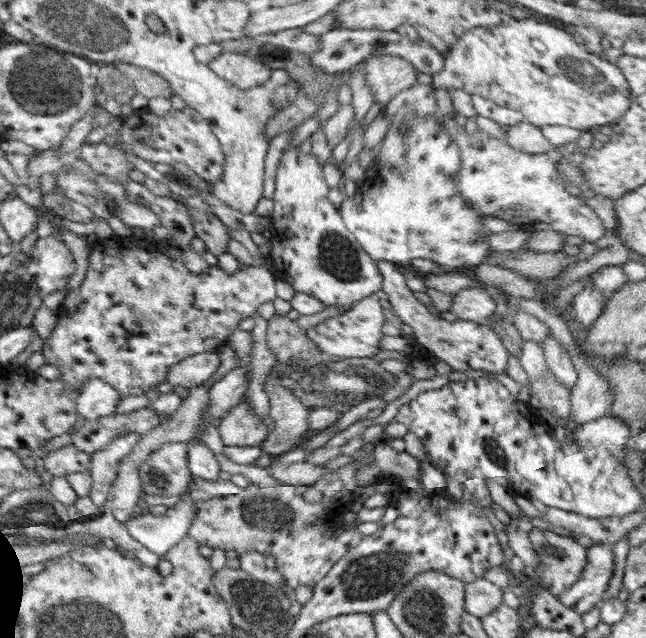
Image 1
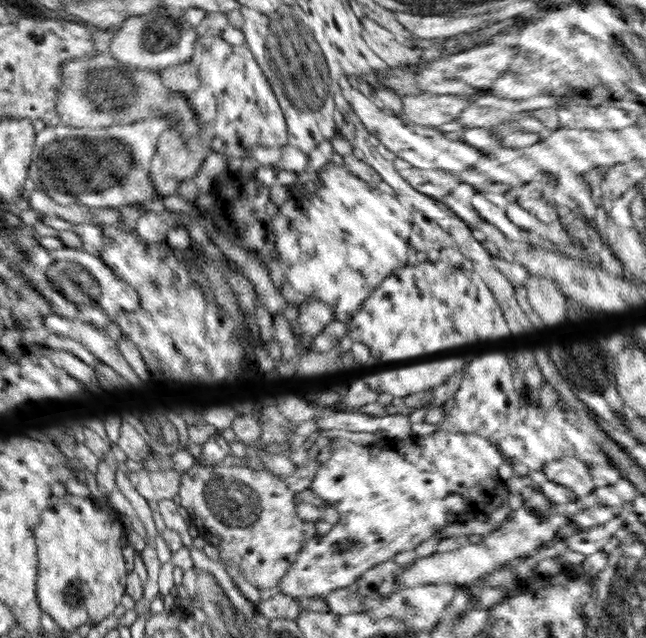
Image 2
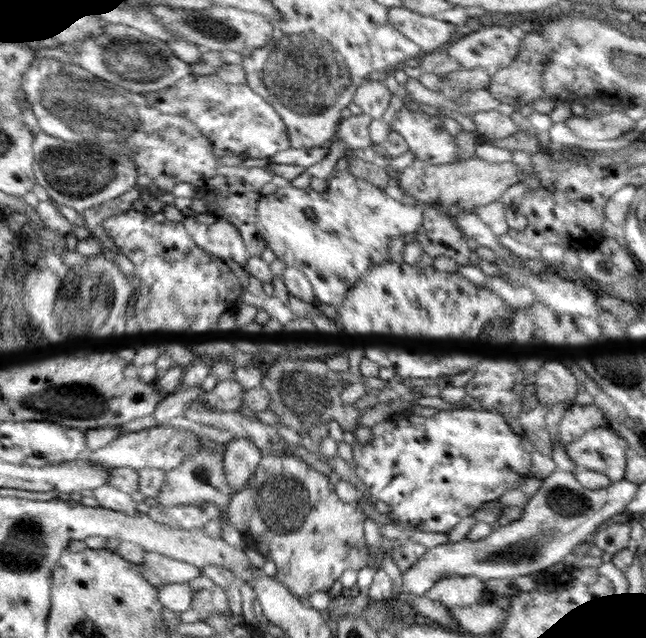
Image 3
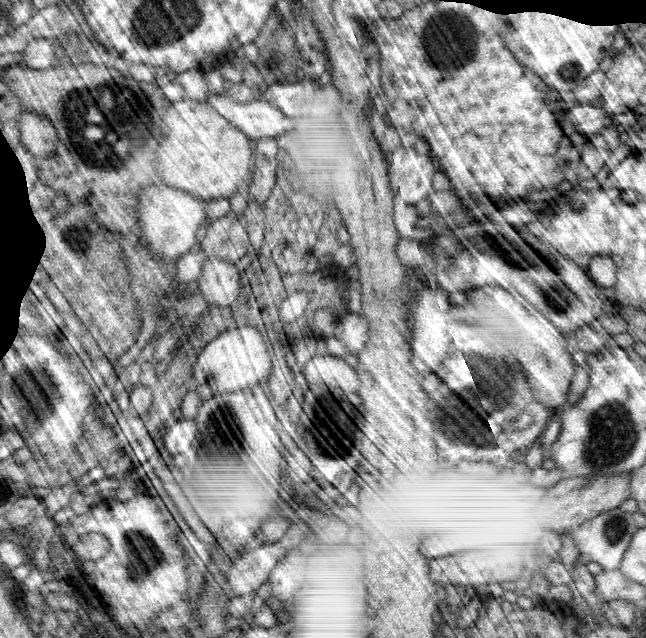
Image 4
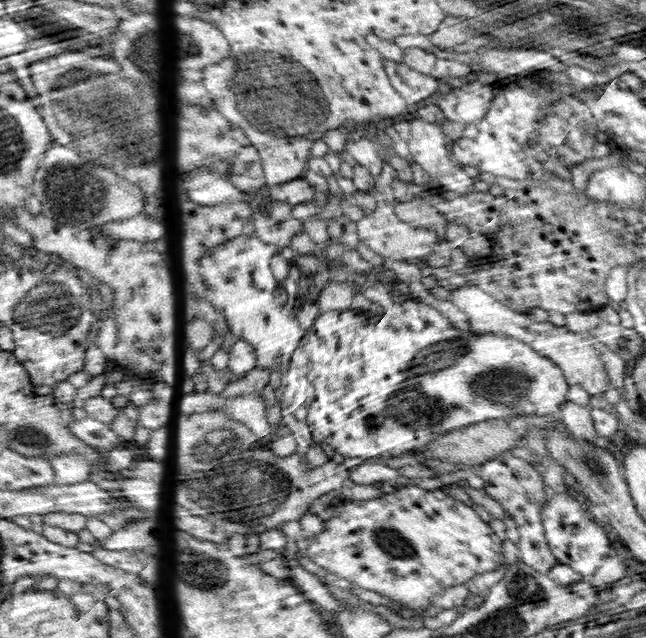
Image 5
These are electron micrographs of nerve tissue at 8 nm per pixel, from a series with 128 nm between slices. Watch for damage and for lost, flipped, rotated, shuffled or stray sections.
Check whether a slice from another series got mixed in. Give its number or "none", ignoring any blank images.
4

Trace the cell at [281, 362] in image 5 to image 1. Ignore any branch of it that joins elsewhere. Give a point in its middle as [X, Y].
[311, 248]

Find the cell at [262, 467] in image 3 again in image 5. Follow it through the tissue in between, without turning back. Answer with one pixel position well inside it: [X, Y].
[228, 606]

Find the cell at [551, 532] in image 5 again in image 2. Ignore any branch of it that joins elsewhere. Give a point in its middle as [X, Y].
[570, 472]

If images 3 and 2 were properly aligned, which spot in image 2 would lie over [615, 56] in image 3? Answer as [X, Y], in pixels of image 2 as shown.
[635, 49]

